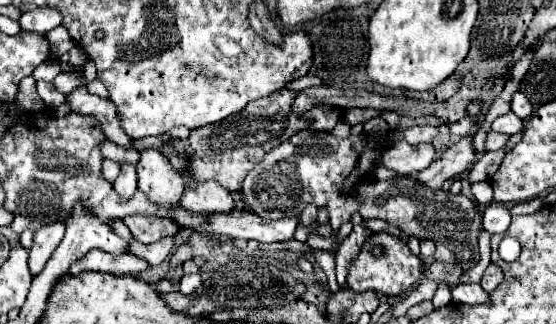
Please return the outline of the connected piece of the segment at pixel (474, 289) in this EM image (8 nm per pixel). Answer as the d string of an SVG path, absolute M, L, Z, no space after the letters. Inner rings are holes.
M457 284L453 290L453 300L455 302L465 302L465 304L487 304L489 294L481 288L481 284Z

